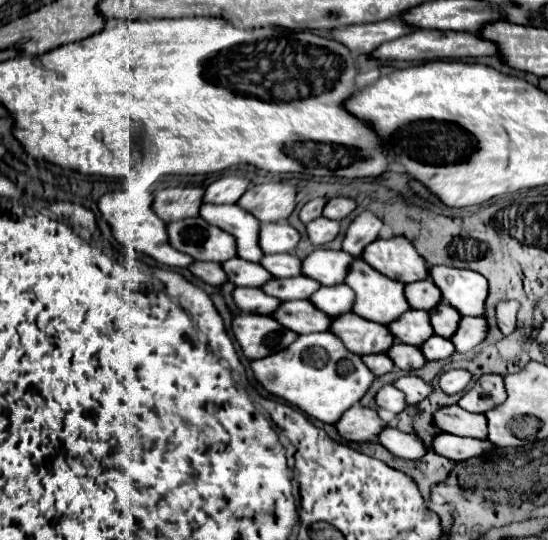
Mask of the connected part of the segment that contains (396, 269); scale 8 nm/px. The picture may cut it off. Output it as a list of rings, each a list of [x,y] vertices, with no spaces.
[[[404,237],[372,241],[364,249],[362,259],[382,275],[402,283],[418,281],[412,277],[428,279],[428,263],[424,263],[422,255],[412,247],[412,241]]]

